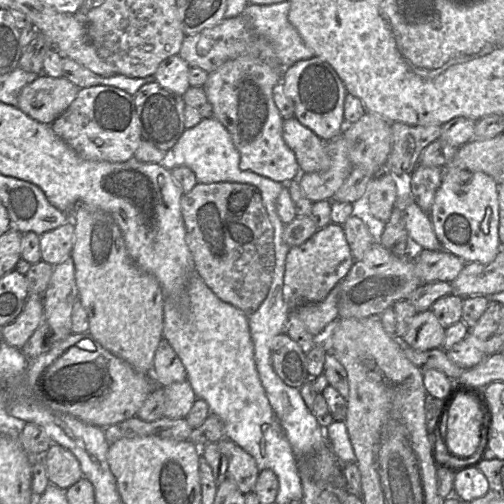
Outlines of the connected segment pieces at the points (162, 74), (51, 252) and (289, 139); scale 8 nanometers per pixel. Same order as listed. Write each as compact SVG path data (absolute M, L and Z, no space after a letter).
M177 54L160 63L154 78L163 88L182 96L190 87L189 72L189 65Z
M69 220L64 225L40 236L41 260L57 265L70 257L74 243L74 224Z
M295 117L284 119L283 139L294 152L302 172L324 172L330 168L327 141L318 137Z

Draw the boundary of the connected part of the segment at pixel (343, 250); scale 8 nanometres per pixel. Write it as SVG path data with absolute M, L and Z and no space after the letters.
M330 223L319 228L306 242L291 247L286 256L283 279L283 297L290 311L323 301L345 278L354 262L343 226L340 224Z

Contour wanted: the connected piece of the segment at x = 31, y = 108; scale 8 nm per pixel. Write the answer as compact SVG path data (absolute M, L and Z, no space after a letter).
M41 74L22 89L17 107L33 120L51 125L72 104L79 90L64 77Z

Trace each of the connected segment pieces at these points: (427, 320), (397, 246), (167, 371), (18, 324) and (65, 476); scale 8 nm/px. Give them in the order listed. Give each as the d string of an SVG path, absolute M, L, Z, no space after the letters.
M431 309L418 312L409 322L408 329L402 337L412 348L427 351L443 345L446 328L439 322Z
M394 207L381 231L380 243L398 257L414 258L423 249L412 240L406 230L403 212Z
M162 339L154 357L152 380L157 386L166 387L187 380L186 369L167 340Z
M29 293L26 302L20 314L15 320L5 326L3 326L3 335L6 342L21 349L28 339L32 336L35 330L44 322L44 305L43 305L43 294Z
M52 443L45 454L45 466L50 483L67 489L83 477L80 463L73 453Z

